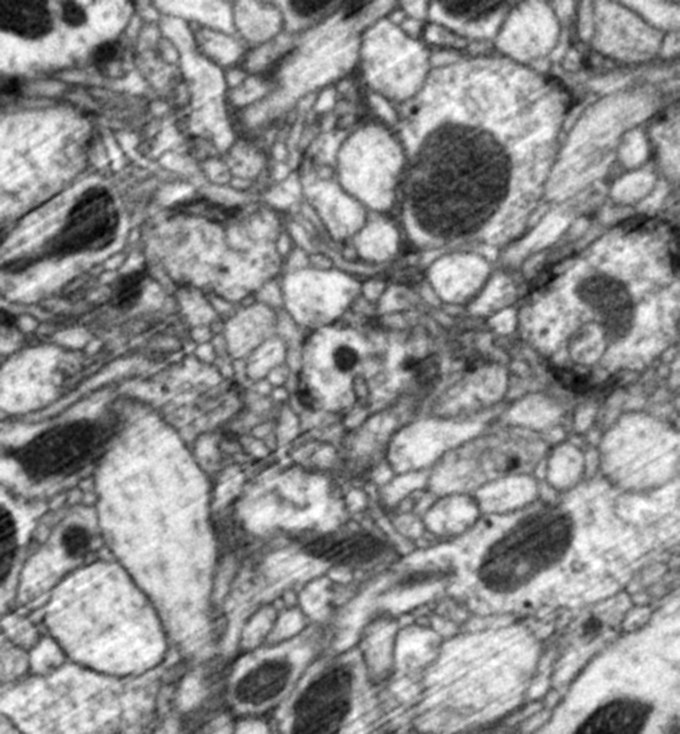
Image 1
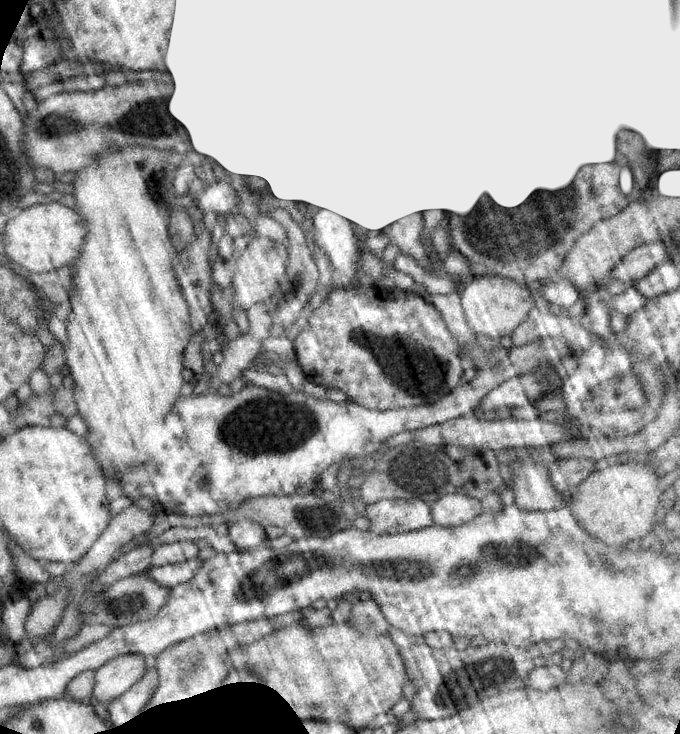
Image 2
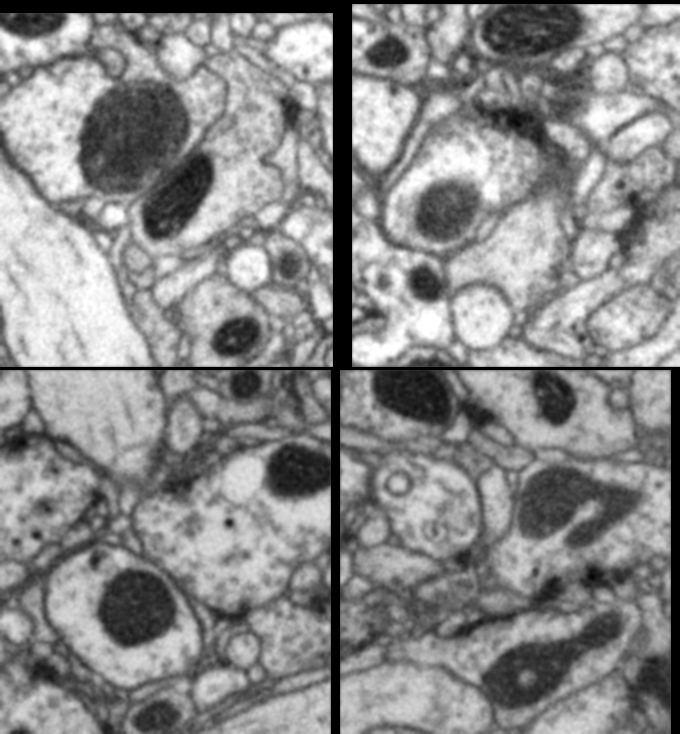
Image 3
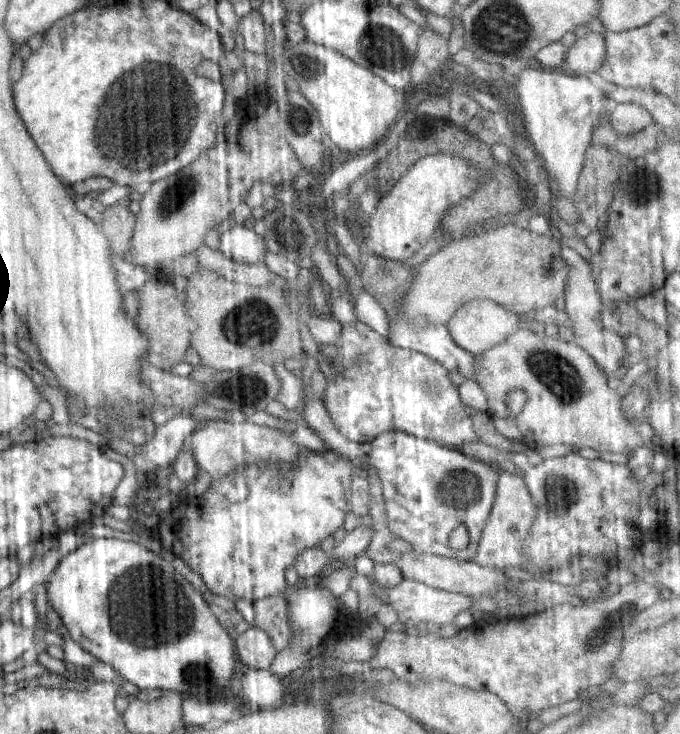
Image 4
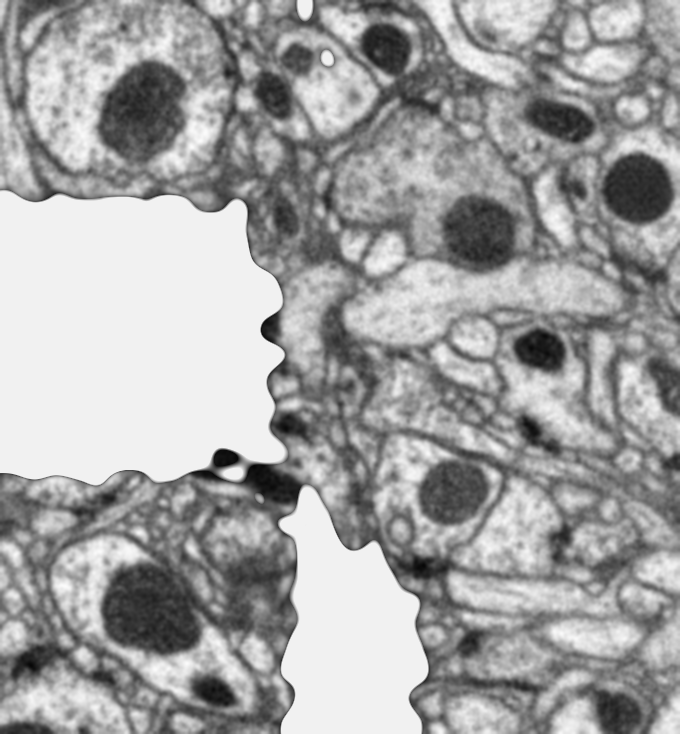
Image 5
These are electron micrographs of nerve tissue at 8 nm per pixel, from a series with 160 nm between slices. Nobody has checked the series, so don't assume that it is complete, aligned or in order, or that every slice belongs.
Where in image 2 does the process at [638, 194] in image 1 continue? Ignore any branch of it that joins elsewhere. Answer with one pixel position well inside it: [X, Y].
[669, 275]

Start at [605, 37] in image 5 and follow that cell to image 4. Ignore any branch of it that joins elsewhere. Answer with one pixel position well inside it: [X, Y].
[634, 4]

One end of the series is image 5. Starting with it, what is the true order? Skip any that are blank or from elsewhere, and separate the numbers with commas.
5, 4, 3, 2, 1

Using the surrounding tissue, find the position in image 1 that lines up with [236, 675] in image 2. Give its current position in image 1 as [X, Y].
[356, 724]

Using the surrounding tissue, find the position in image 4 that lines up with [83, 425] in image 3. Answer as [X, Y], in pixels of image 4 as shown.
[92, 423]

